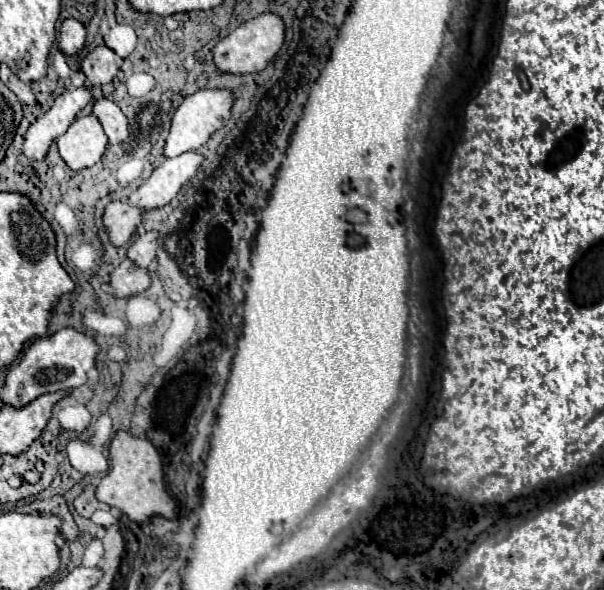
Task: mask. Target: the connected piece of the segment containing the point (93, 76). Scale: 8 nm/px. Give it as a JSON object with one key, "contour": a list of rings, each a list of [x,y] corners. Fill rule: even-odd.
{"contour":[[[97,46],[81,62],[81,72],[91,86],[105,86],[113,82],[119,72],[121,58],[107,46]]]}

